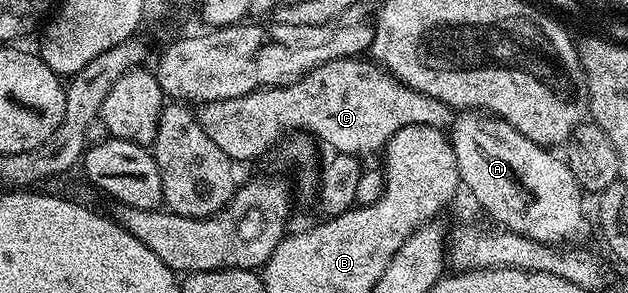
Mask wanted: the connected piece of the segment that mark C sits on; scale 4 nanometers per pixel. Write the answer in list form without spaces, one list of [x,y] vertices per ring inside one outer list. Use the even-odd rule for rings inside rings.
[[[369,58],[332,60],[311,70],[294,84],[282,88],[258,87],[257,91],[249,92],[246,96],[202,103],[200,109],[201,112],[196,113],[196,118],[203,130],[207,130],[207,138],[211,138],[211,142],[215,142],[215,146],[219,146],[219,150],[223,150],[223,154],[227,154],[234,162],[253,160],[256,156],[263,155],[277,139],[280,141],[296,132],[308,134],[322,145],[330,144],[333,152],[346,152],[358,158],[365,158],[368,152],[380,153],[385,143],[407,126],[431,126],[445,130],[455,119],[454,109],[449,108],[447,102],[431,98],[399,82],[399,78],[391,75],[388,68],[382,68]]]

